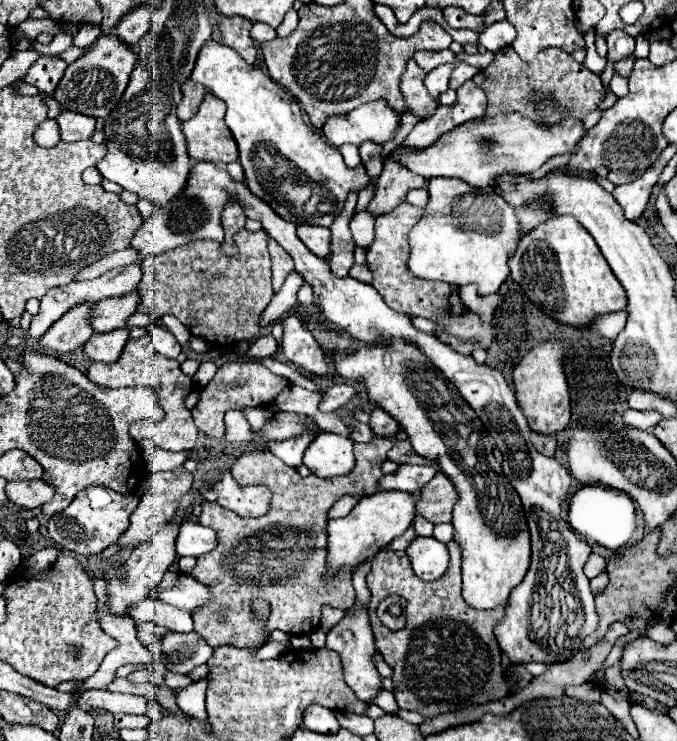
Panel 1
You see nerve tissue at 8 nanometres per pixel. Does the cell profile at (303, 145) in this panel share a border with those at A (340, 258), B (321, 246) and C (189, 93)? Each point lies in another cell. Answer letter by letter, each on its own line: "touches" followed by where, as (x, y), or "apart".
A: touches (343, 206)
B: touches (313, 224)
C: touches (198, 83)

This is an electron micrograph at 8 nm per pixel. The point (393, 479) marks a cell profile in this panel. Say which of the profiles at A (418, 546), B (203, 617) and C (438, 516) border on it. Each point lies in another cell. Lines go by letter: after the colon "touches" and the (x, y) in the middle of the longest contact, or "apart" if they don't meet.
A: apart
B: touches (378, 482)
C: touches (427, 483)

